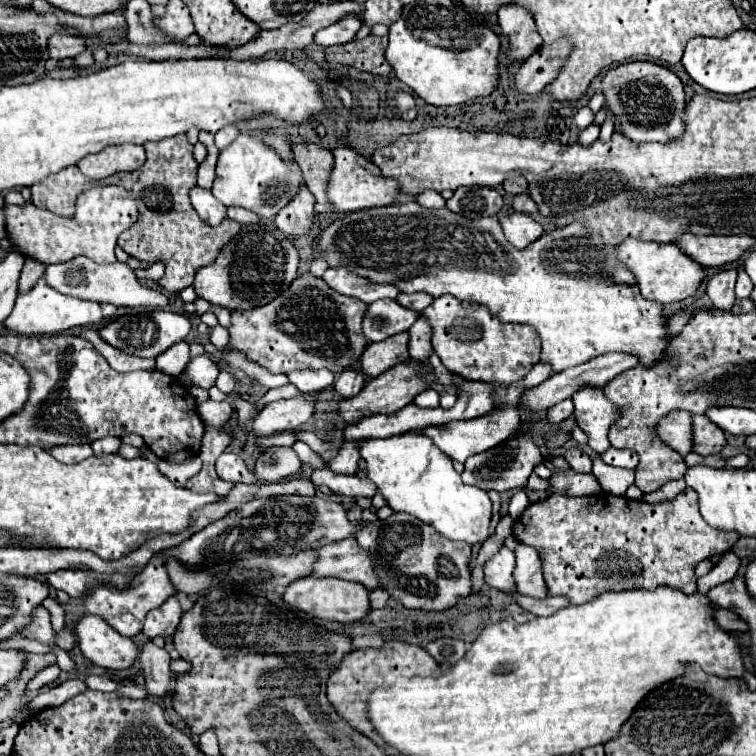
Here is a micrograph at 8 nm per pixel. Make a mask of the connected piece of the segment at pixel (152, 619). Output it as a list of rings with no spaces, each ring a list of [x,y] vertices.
[[[176,595],[168,597],[160,607],[152,609],[146,619],[144,619],[144,629],[142,633],[148,637],[148,639],[154,639],[154,637],[166,637],[166,635],[172,635],[180,623],[180,617],[182,617],[182,609],[180,609],[180,603],[176,599]]]

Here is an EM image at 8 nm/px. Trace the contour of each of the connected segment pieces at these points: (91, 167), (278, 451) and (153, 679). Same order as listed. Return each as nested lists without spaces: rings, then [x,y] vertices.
[[[122,143],[122,145],[110,145],[100,153],[86,155],[82,161],[78,161],[78,169],[90,179],[104,179],[110,177],[110,173],[134,171],[144,163],[144,159],[146,155],[142,145]]]
[[[266,447],[256,459],[254,475],[258,481],[278,483],[290,475],[300,473],[300,467],[302,461],[292,447]]]
[[[148,641],[140,651],[140,671],[146,681],[146,691],[154,697],[166,697],[168,687],[172,687],[170,655],[164,647],[156,647]]]

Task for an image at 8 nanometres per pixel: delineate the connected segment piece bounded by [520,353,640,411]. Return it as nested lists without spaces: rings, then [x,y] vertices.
[[[608,353],[608,355],[594,357],[594,359],[590,359],[590,361],[582,363],[582,365],[578,365],[578,367],[566,369],[564,373],[554,373],[550,379],[542,381],[538,387],[528,389],[528,391],[522,395],[520,403],[524,403],[526,407],[530,407],[532,411],[544,411],[544,409],[550,409],[550,407],[554,407],[556,403],[564,401],[566,397],[574,395],[576,391],[580,391],[580,389],[584,389],[584,387],[604,387],[610,379],[618,377],[618,375],[624,373],[626,369],[636,367],[638,361],[640,361],[640,359],[638,359],[636,355],[630,355],[630,353]]]

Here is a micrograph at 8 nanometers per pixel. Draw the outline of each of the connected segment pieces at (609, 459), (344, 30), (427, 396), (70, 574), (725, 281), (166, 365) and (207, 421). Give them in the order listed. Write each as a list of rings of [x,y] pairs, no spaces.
[[[610,447],[606,453],[602,453],[602,461],[612,467],[626,467],[634,469],[638,465],[638,453],[632,449],[614,449]]]
[[[346,15],[346,17],[342,17],[342,19],[338,19],[336,23],[328,25],[326,29],[318,31],[318,33],[314,35],[314,41],[316,41],[318,45],[324,45],[324,47],[348,43],[348,41],[354,39],[354,35],[356,35],[356,31],[358,31],[360,27],[362,27],[362,21],[360,21],[356,15]]]
[[[420,393],[414,403],[422,409],[434,409],[440,405],[440,393]]]
[[[60,569],[60,571],[48,573],[44,577],[46,577],[46,583],[48,585],[52,585],[54,589],[66,591],[74,599],[84,597],[86,591],[88,591],[86,573],[84,571],[78,571],[78,569]]]
[[[736,269],[720,271],[720,273],[716,273],[714,277],[708,279],[706,293],[708,293],[710,301],[714,303],[714,307],[718,307],[718,309],[730,309],[730,305],[736,299],[736,295],[734,295],[734,283],[736,283]]]
[[[180,341],[156,359],[156,369],[160,369],[162,373],[166,373],[170,377],[180,377],[182,367],[184,367],[184,359],[190,359],[188,343]]]
[[[208,399],[208,401],[198,405],[198,413],[200,413],[204,425],[224,429],[228,425],[228,421],[232,419],[232,405],[226,401],[216,403],[216,401]]]

